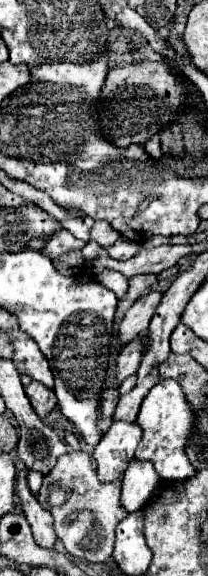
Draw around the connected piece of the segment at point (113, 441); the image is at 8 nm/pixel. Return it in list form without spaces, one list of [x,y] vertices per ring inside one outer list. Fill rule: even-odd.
[[[112,423],[112,427],[100,439],[94,451],[94,459],[98,463],[98,477],[102,479],[102,483],[122,479],[130,459],[134,459],[134,451],[140,439],[142,431],[138,431],[136,423]]]

